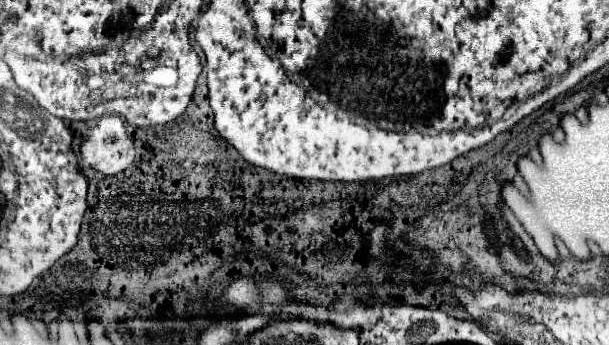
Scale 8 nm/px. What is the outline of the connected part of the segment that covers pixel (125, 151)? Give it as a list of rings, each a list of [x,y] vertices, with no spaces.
[[[117,114],[101,116],[89,126],[79,146],[79,168],[93,168],[99,174],[115,176],[135,160],[135,144],[127,134],[125,120]]]

